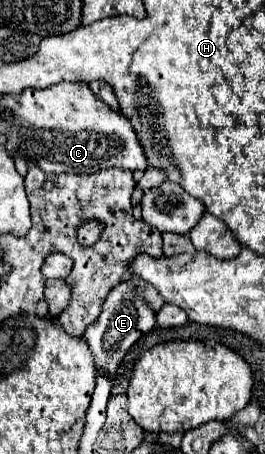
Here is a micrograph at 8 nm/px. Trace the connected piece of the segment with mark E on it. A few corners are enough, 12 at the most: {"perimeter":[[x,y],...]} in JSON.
{"perimeter":[[131,284],[111,290],[81,340],[109,380],[155,326]]}

